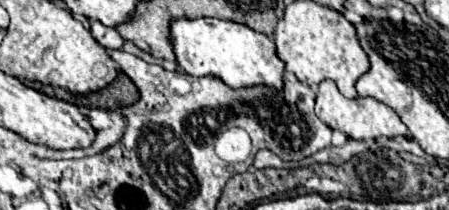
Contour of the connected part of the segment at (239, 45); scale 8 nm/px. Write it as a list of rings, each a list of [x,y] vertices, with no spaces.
[[[180,17],[170,23],[170,33],[168,39],[172,43],[174,55],[178,65],[194,77],[202,75],[216,75],[220,77],[228,87],[250,87],[250,85],[272,85],[272,87],[282,87],[282,73],[284,73],[284,63],[276,55],[274,41],[250,29],[248,25],[226,21],[226,19],[216,19],[216,17]]]

